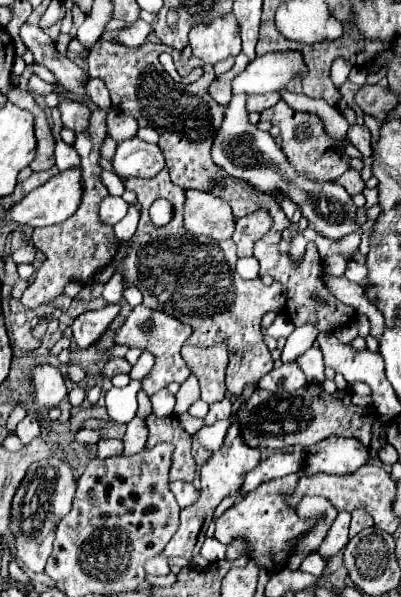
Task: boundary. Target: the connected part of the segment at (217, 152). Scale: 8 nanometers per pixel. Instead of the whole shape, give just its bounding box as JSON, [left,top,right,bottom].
[211,96,361,242]

